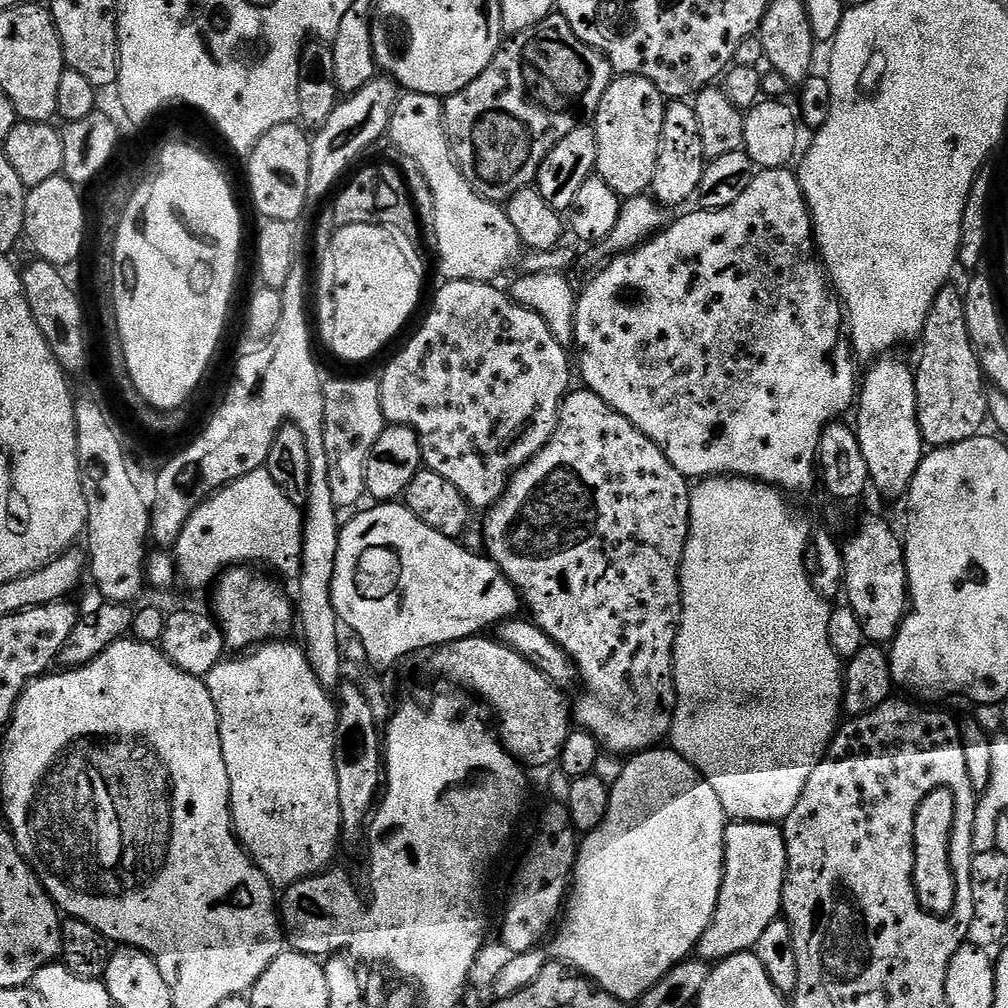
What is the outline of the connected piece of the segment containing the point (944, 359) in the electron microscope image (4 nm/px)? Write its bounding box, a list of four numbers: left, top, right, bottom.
[914,282,989,449]

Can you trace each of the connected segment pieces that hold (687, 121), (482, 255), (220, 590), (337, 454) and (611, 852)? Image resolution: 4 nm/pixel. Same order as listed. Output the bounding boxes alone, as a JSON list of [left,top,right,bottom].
[[650,100,704,210],[386,92,522,281],[211,566,294,654],[324,380,386,508],[551,746,726,1001]]

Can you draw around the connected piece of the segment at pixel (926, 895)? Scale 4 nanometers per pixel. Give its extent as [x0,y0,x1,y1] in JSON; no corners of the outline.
[912,788,957,916]

